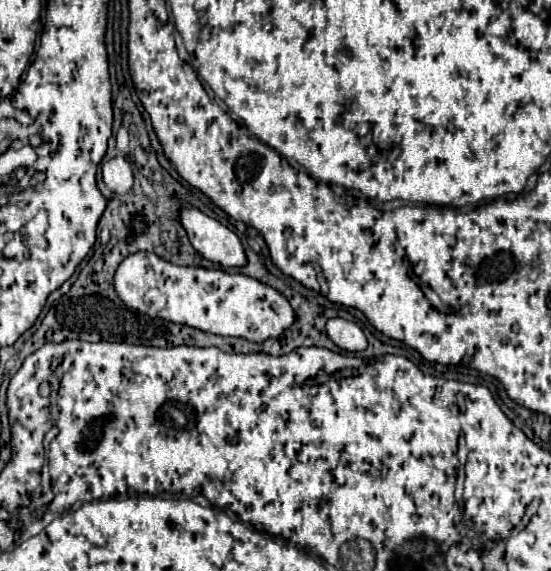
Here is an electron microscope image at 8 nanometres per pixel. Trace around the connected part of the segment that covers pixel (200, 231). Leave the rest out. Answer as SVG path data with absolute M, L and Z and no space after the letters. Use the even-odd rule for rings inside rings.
M196 208L182 210L182 226L188 232L192 246L210 262L224 268L246 266L248 258L240 238L222 226L218 220L202 214Z

